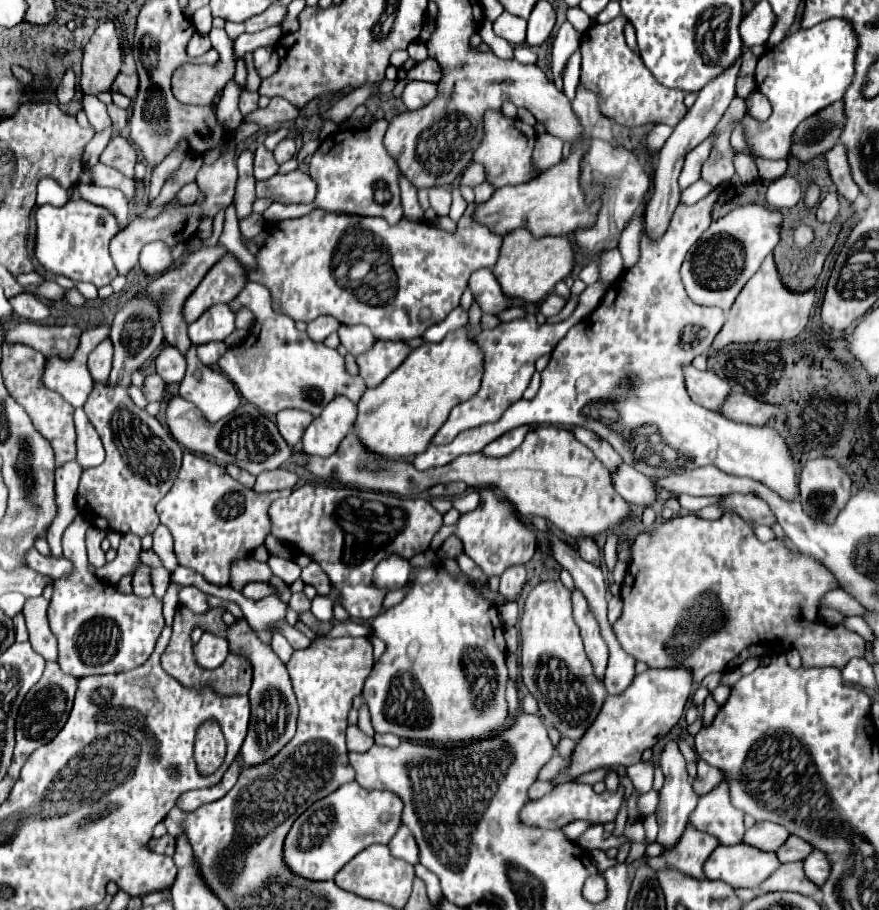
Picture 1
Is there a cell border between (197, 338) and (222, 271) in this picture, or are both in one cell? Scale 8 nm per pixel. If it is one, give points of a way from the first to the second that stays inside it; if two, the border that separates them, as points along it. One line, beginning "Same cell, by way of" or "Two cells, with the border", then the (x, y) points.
Two cells, with the border (188, 325), (191, 325), (193, 322), (195, 322), (195, 320), (198, 320), (209, 308), (211, 308), (211, 306), (220, 303), (228, 303)

